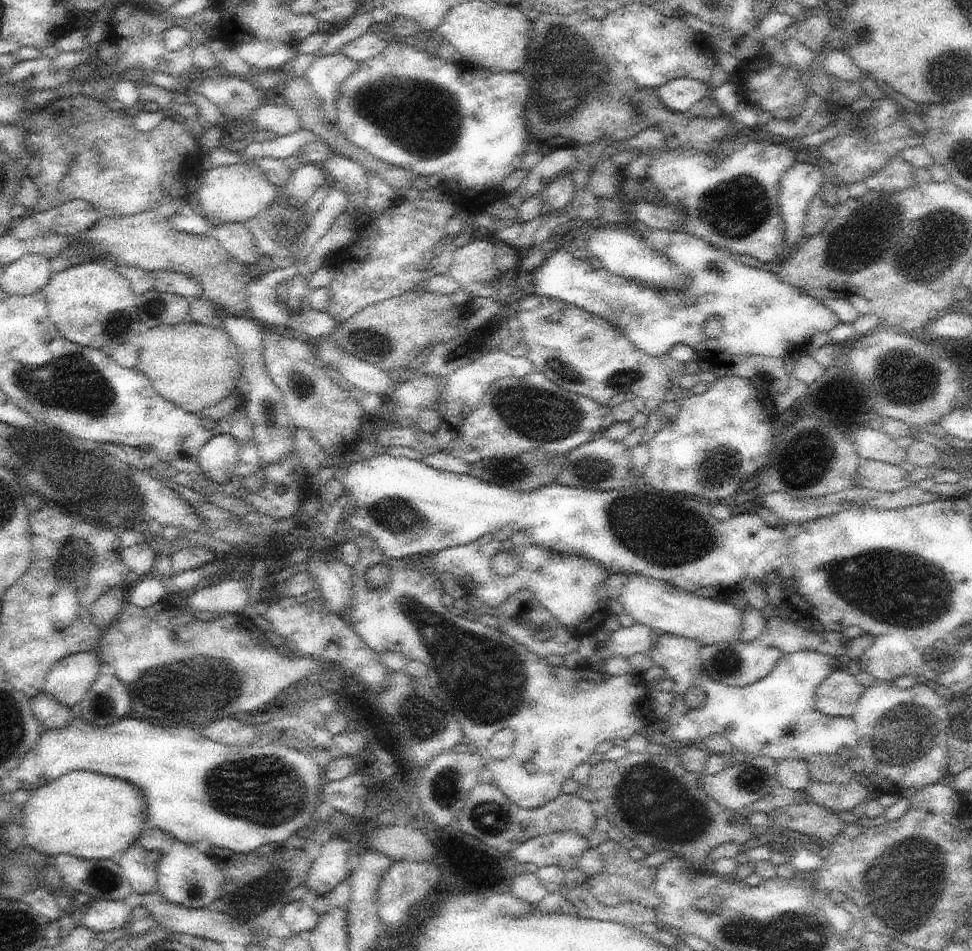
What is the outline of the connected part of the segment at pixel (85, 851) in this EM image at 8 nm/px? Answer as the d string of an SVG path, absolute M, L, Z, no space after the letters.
M78 770L67 773L30 795L20 810L22 818L18 818L17 821L26 831L24 844L49 858L65 853L86 861L111 859L116 853L131 848L138 840L142 830L145 830L148 825L148 804L145 802L144 794L138 786L120 778Z

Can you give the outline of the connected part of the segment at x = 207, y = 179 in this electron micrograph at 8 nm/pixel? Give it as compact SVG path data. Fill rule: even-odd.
M235 163L231 166L213 167L201 174L200 188L196 191L201 216L212 229L222 223L253 224L256 217L268 209L277 198L277 187L268 181L264 170L253 163Z

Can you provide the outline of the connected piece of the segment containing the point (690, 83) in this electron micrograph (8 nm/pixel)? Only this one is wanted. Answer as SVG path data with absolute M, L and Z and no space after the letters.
M677 77L657 89L658 97L666 109L676 113L689 113L692 106L712 95L713 89L709 84Z

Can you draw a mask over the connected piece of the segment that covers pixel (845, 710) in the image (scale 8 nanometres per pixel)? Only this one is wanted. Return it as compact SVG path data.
M837 669L816 692L817 706L830 717L852 717L866 690L846 670Z

